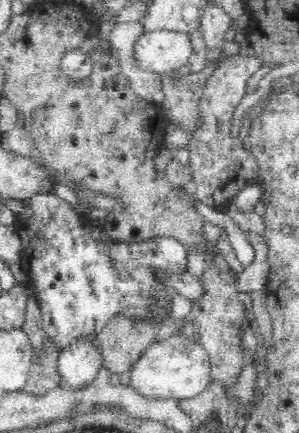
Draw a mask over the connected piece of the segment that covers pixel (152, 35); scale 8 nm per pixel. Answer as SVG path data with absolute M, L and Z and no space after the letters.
M144 30L134 43L137 66L159 74L185 71L191 56L187 33L170 30Z

